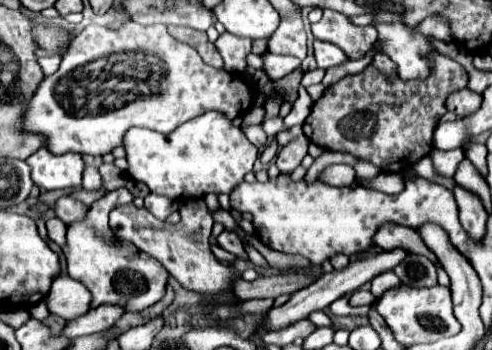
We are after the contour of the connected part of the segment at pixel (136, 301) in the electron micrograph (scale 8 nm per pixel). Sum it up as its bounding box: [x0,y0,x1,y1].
[62,187,168,311]

